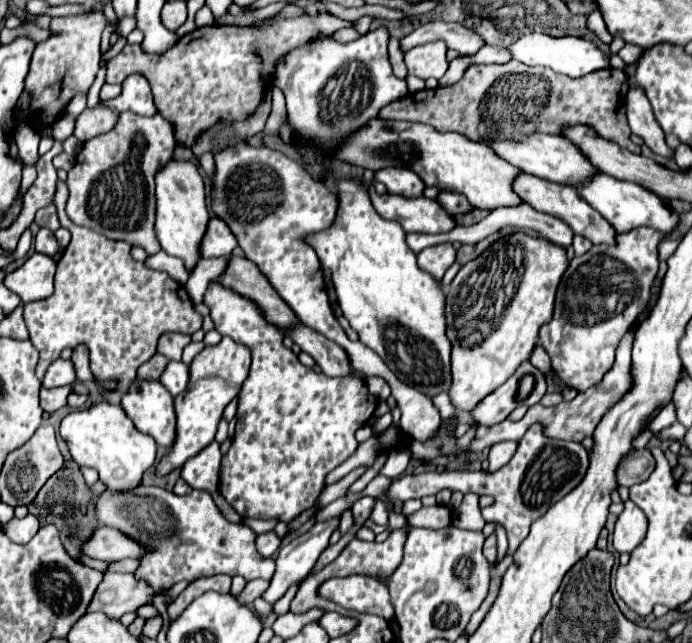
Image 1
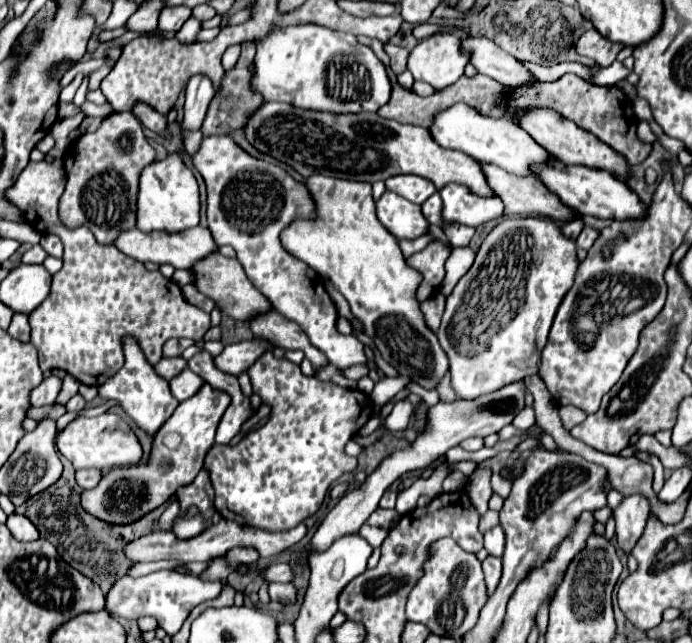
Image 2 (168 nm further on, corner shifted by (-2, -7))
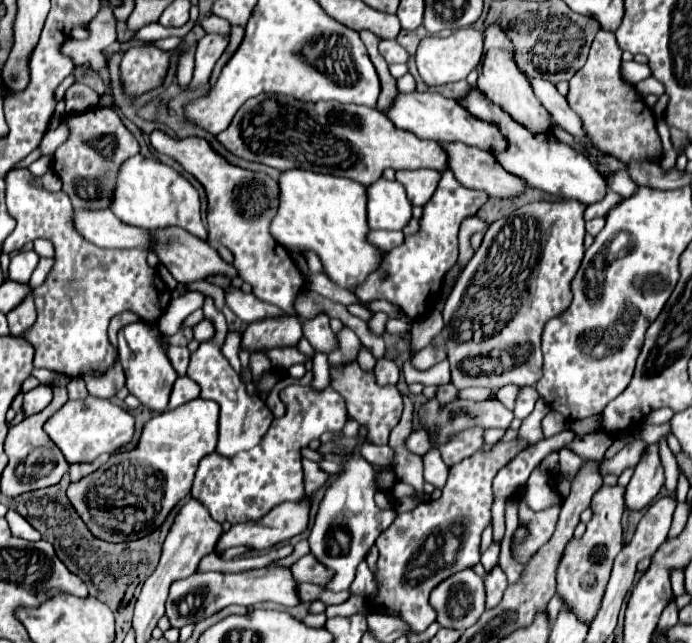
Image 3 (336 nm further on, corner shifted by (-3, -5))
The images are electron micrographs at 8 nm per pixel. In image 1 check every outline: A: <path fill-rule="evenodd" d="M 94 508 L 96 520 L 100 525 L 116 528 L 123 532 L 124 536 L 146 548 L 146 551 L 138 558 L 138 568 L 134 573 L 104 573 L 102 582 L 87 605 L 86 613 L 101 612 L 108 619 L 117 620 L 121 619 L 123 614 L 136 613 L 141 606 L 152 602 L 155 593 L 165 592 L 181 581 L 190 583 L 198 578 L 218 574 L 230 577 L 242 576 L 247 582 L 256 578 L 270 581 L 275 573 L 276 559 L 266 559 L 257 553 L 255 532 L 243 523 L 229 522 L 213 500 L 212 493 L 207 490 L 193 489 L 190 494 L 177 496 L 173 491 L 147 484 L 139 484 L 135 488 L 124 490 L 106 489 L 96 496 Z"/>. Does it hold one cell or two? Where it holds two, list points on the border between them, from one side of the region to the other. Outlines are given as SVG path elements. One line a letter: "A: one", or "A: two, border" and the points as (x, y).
A: two, border (134, 573), (133, 575), (138, 580), (145, 582), (155, 592)

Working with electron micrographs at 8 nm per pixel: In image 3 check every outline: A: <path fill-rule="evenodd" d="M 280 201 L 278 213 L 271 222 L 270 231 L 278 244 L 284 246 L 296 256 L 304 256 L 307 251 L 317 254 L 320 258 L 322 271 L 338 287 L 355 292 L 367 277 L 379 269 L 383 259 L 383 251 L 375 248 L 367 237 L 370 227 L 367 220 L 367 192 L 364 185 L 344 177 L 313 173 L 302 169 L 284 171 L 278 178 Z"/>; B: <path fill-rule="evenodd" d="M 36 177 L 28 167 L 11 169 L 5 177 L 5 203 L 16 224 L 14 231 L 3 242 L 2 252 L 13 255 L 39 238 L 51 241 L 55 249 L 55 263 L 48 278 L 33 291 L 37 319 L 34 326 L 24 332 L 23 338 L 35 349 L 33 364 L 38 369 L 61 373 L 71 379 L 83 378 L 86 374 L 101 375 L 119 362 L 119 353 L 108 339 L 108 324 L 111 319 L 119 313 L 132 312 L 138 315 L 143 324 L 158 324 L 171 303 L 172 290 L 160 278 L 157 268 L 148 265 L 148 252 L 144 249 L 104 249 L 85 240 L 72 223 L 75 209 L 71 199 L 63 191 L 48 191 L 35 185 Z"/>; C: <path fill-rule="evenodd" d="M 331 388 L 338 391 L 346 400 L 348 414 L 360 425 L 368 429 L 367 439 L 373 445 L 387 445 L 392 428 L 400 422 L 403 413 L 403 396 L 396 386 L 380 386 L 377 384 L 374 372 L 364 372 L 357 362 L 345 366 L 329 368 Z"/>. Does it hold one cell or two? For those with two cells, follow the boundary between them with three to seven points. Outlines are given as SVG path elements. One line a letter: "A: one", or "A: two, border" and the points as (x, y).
A: one
B: one
C: one

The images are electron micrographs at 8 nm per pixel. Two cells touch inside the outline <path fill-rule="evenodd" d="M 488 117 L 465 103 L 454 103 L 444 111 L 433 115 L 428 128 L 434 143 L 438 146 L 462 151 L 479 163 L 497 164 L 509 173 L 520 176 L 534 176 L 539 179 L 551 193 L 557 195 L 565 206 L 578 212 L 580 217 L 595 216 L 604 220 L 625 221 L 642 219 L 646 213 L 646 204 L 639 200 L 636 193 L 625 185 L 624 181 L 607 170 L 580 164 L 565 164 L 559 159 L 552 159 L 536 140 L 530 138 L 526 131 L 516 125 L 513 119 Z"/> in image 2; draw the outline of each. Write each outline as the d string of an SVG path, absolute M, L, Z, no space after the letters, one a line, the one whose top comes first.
M454 103L433 115L428 131L434 143L440 147L462 151L479 163L497 164L514 175L534 176L530 164L546 163L551 161L551 156L526 131L521 130L513 119L507 121L506 117L488 117L465 103Z
M552 159L546 163L530 164L530 171L539 179L551 193L557 195L565 206L578 212L580 217L595 216L604 220L625 221L642 219L646 213L646 204L639 200L636 193L625 185L624 181L607 170L580 164L565 164L559 159Z

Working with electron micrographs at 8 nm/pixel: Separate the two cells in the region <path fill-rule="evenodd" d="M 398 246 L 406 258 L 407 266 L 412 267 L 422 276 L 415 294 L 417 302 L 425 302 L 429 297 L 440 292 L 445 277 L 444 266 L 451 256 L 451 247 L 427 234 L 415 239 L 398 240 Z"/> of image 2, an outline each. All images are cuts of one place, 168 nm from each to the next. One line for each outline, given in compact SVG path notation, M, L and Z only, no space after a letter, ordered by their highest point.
M424 234L420 235L419 237L415 239L401 239L398 240L398 246L401 248L401 252L404 256L404 258L410 257L410 255L413 255L414 253L418 253L422 249L425 249L430 243L430 241L434 241L430 235Z
M437 239L430 241L425 249L406 258L407 266L412 267L422 276L415 294L417 302L425 302L429 297L440 292L445 277L444 266L451 256L451 250L451 247L447 247L443 241Z

